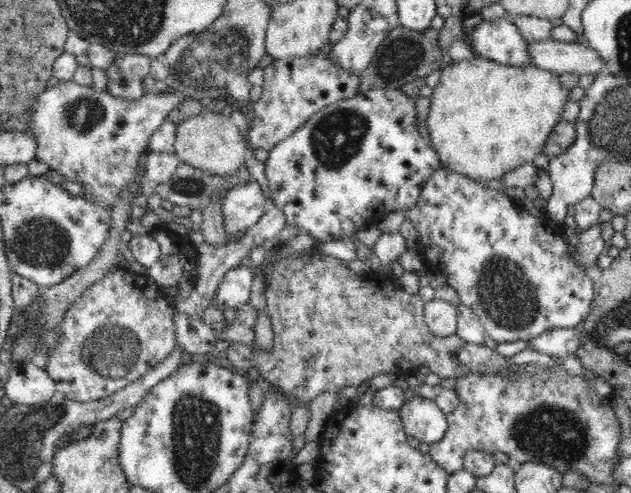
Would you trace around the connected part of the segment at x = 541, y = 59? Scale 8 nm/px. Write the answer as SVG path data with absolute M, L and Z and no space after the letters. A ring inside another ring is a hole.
M552 38L544 42L528 42L528 53L535 66L554 74L597 75L604 66L598 52L582 43L560 42Z

